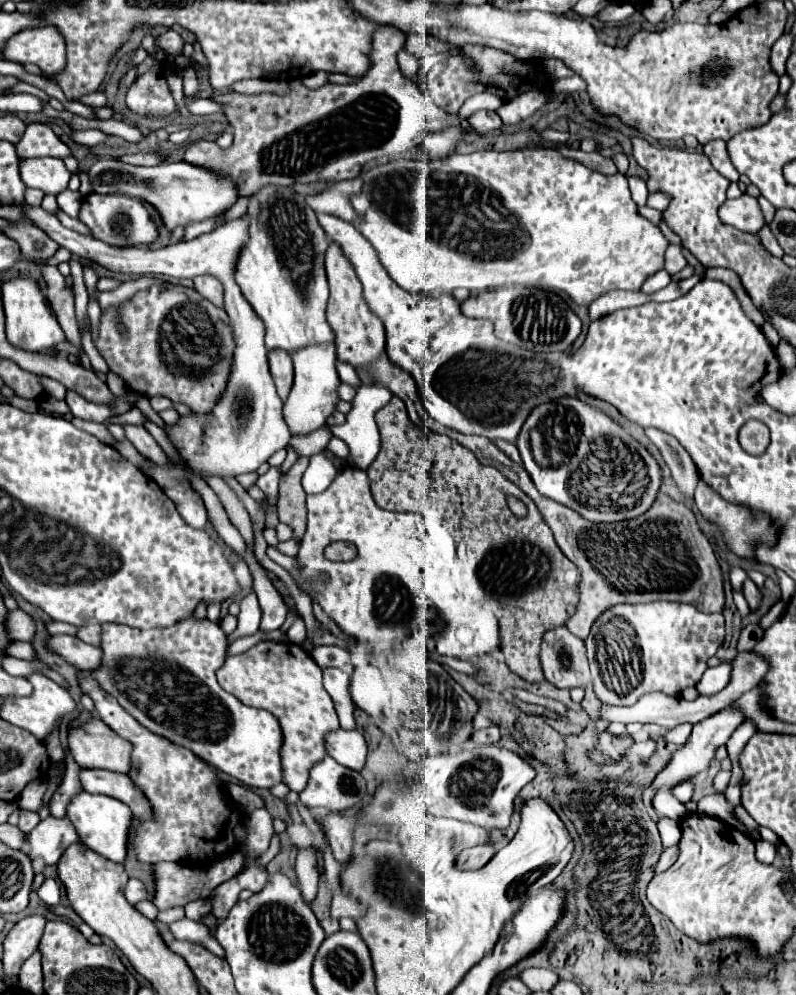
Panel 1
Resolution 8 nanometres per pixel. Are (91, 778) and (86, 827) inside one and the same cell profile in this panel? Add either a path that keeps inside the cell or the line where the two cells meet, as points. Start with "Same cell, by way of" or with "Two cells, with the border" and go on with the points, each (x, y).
Two cells, with the border (84, 790), (92, 794), (107, 795), (107, 797), (122, 801), (126, 806), (130, 807), (136, 822)

